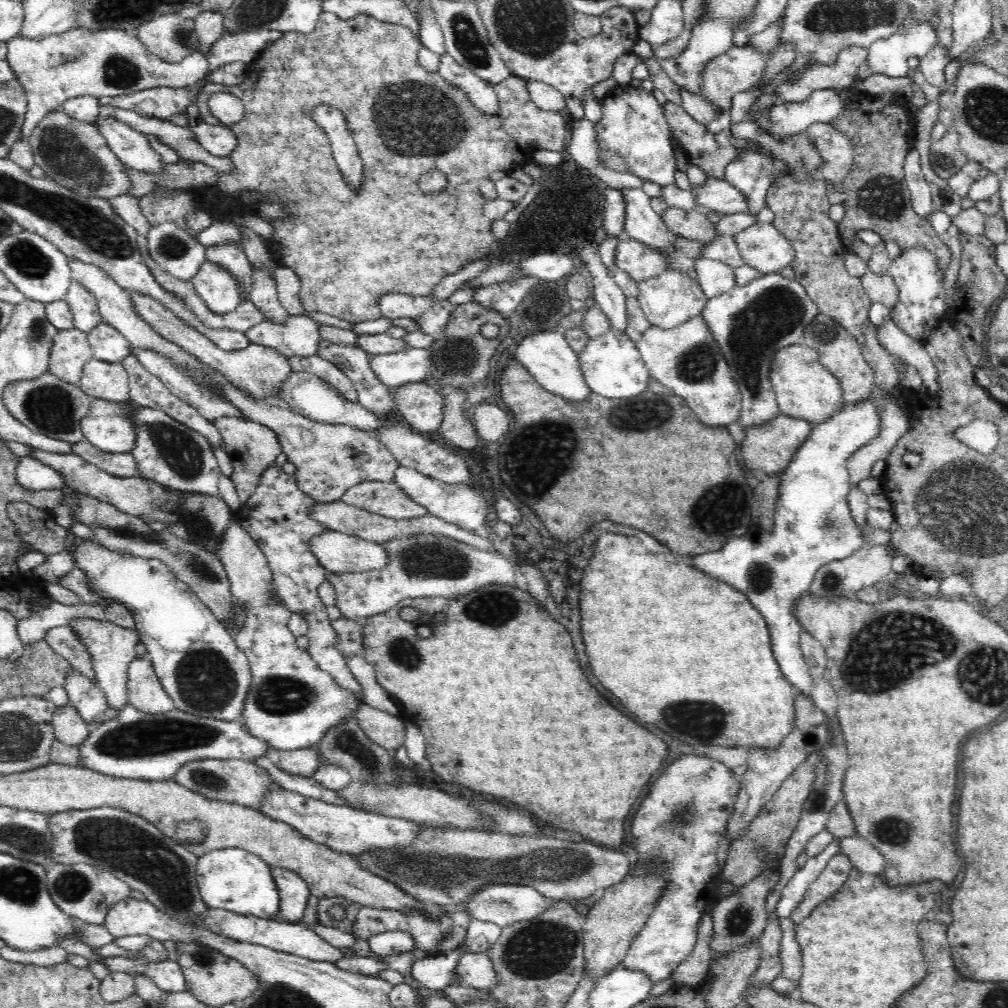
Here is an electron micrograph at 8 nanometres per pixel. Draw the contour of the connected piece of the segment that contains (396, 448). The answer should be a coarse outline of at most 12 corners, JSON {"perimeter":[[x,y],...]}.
{"perimeter":[[399,418],[376,434],[402,466],[443,483],[472,485],[462,456]]}

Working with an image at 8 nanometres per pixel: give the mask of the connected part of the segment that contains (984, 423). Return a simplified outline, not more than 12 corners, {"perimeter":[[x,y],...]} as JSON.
{"perimeter":[[974,420],[953,432],[980,454],[992,454],[1001,435],[988,420]]}

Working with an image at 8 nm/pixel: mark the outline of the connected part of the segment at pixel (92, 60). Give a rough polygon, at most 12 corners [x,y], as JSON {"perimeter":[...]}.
{"perimeter":[[74,26],[5,43],[27,98],[7,158],[28,171],[50,111],[84,95],[184,88],[202,51],[172,64],[122,29]]}

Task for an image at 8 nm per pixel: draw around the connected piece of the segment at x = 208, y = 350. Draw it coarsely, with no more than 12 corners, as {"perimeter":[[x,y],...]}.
{"perimeter":[[129,292],[134,311],[174,345],[255,400],[273,401],[289,357],[250,344],[225,351],[160,300]]}

